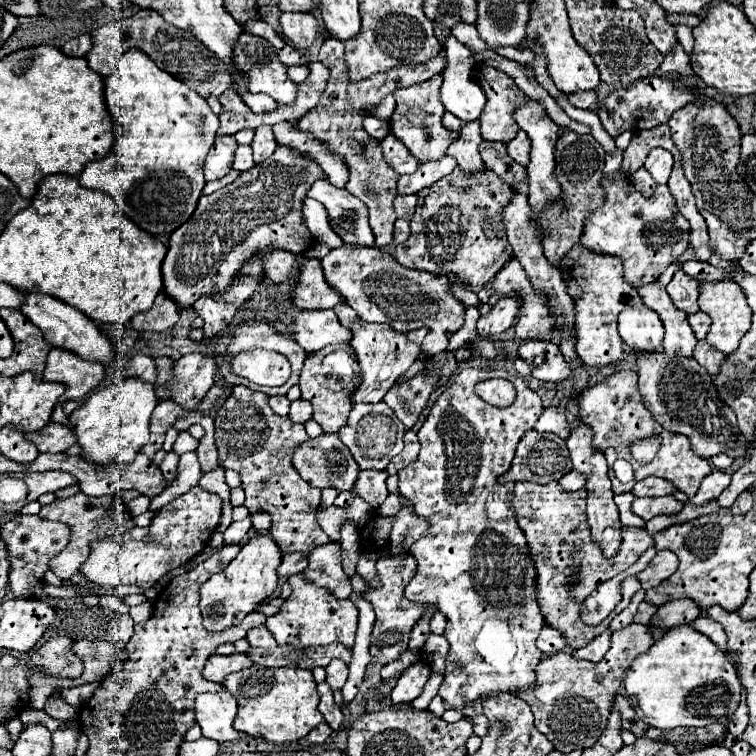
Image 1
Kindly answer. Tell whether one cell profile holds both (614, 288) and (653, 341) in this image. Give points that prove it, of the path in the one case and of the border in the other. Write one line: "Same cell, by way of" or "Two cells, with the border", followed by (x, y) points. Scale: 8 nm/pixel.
Two cells, with the border (625, 346), (625, 343), (623, 342), (623, 339), (621, 338), (621, 335), (618, 331), (619, 314), (626, 307), (638, 307), (640, 305), (643, 305)

